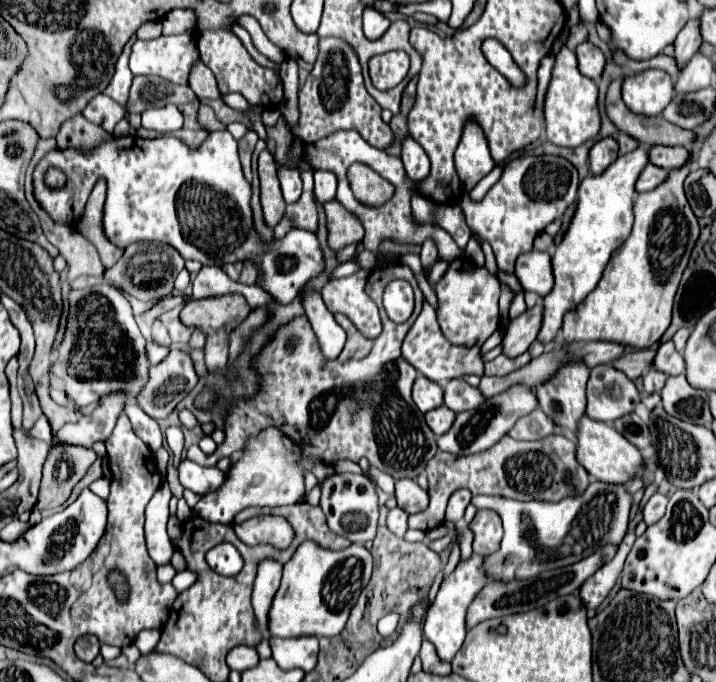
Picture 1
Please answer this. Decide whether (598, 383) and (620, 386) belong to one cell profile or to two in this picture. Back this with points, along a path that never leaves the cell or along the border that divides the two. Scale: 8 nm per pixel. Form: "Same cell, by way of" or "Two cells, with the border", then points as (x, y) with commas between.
Same cell, by way of (609, 391)

